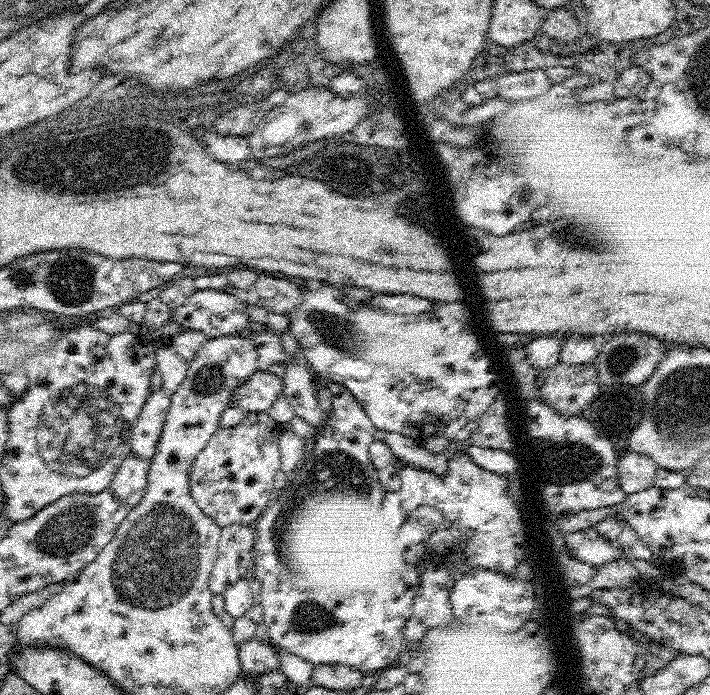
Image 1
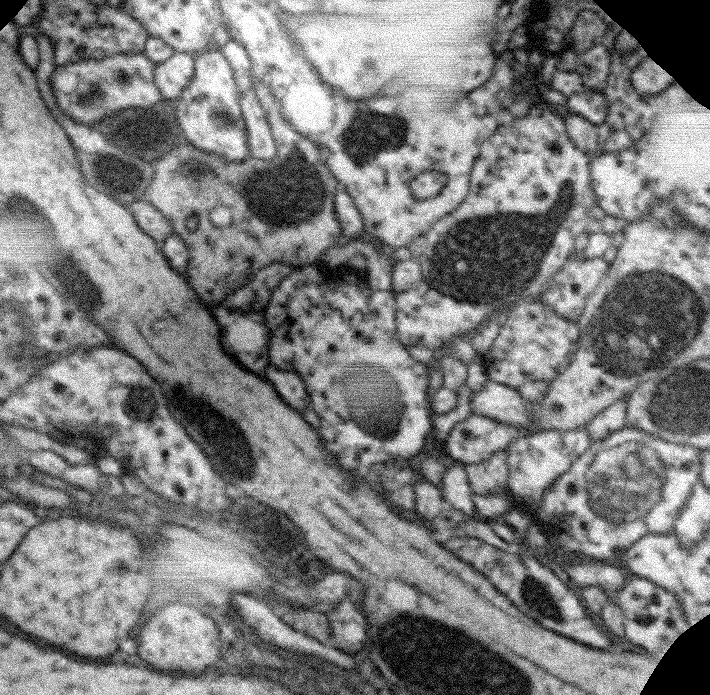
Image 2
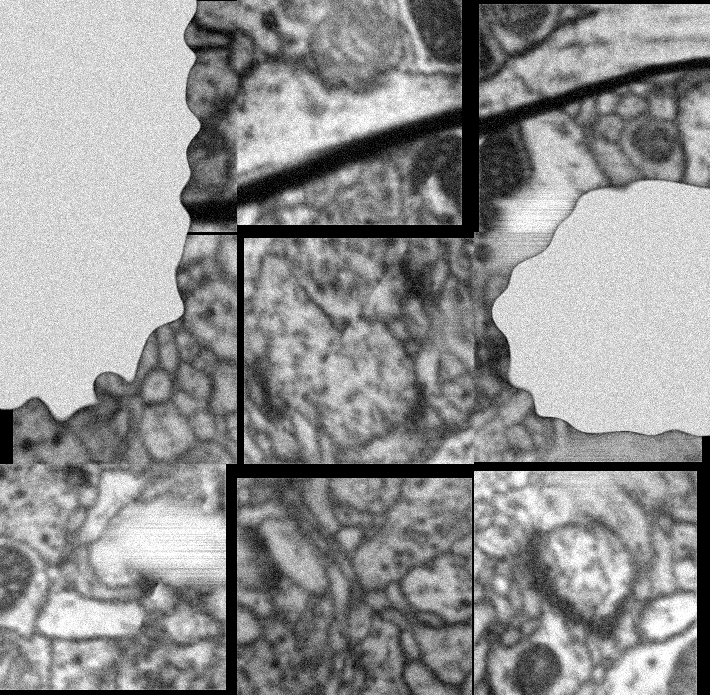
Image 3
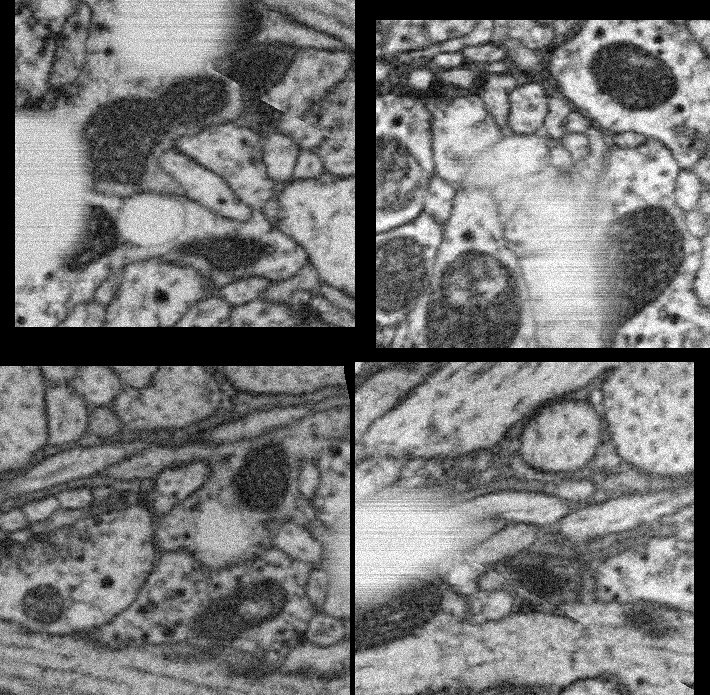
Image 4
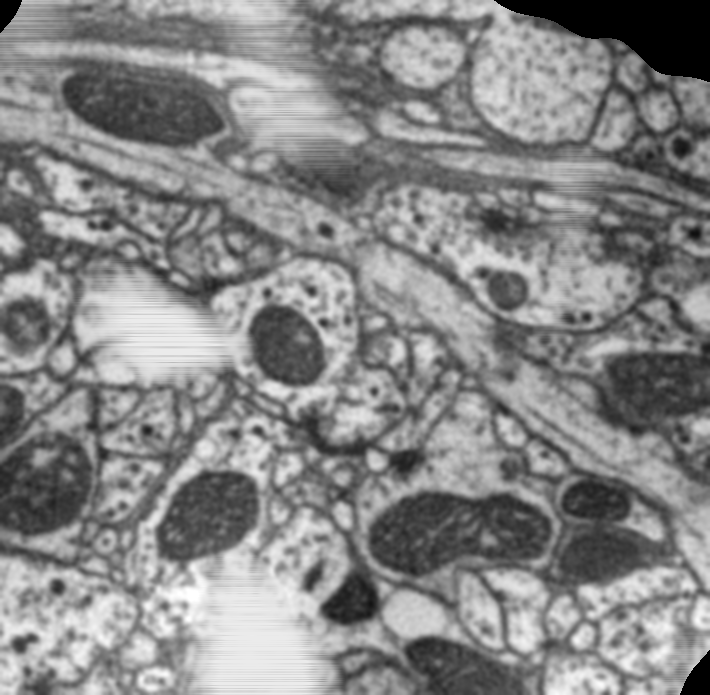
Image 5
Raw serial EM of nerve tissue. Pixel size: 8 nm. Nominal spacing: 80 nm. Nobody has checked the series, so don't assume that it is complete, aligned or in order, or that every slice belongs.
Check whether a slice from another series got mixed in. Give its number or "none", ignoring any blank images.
3

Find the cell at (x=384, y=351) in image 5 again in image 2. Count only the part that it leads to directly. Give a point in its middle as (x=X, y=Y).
(x=291, y=389)

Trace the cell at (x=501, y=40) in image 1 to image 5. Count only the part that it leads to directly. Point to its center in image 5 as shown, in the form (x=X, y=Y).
(x=618, y=126)

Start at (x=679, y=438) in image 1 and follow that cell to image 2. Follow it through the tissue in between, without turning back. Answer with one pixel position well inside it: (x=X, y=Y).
(x=90, y=91)

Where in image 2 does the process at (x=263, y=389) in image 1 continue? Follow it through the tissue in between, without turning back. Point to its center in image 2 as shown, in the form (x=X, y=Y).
(x=494, y=400)

